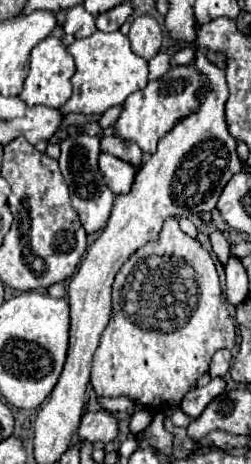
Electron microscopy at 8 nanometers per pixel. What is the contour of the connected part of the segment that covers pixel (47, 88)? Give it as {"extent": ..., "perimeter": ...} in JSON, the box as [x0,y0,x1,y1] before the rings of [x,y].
{"extent":[19,35,75,109],"perimeter":[[[51,35],[33,49],[31,61],[29,61],[29,75],[25,79],[25,85],[23,85],[23,91],[19,97],[27,105],[45,105],[45,107],[57,109],[57,107],[65,105],[71,97],[71,91],[73,91],[71,77],[73,75],[75,75],[75,63],[73,63],[71,53],[61,43],[61,39]]]}

